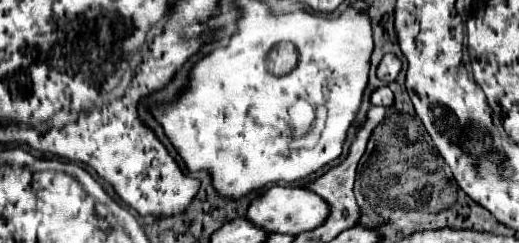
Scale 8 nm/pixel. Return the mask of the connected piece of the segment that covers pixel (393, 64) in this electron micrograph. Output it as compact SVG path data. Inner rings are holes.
M386 54L378 66L378 78L382 82L394 82L402 70L402 62L394 54Z

